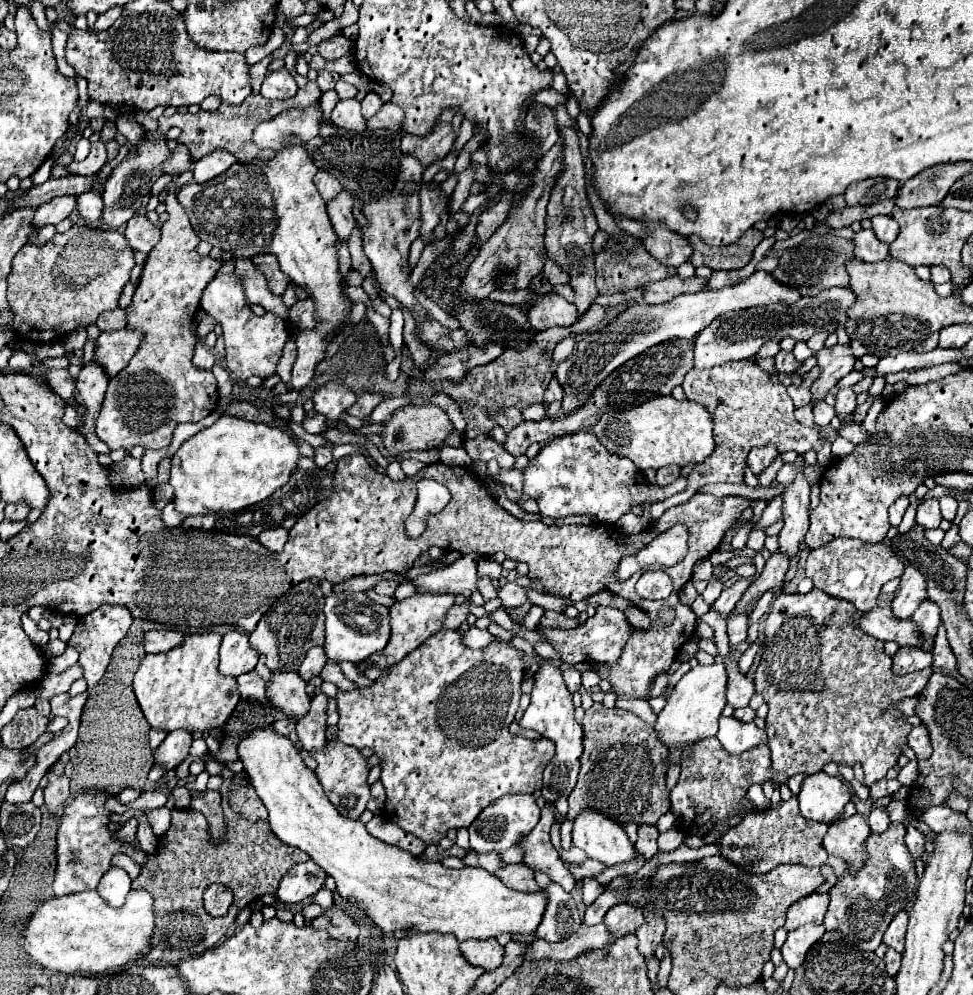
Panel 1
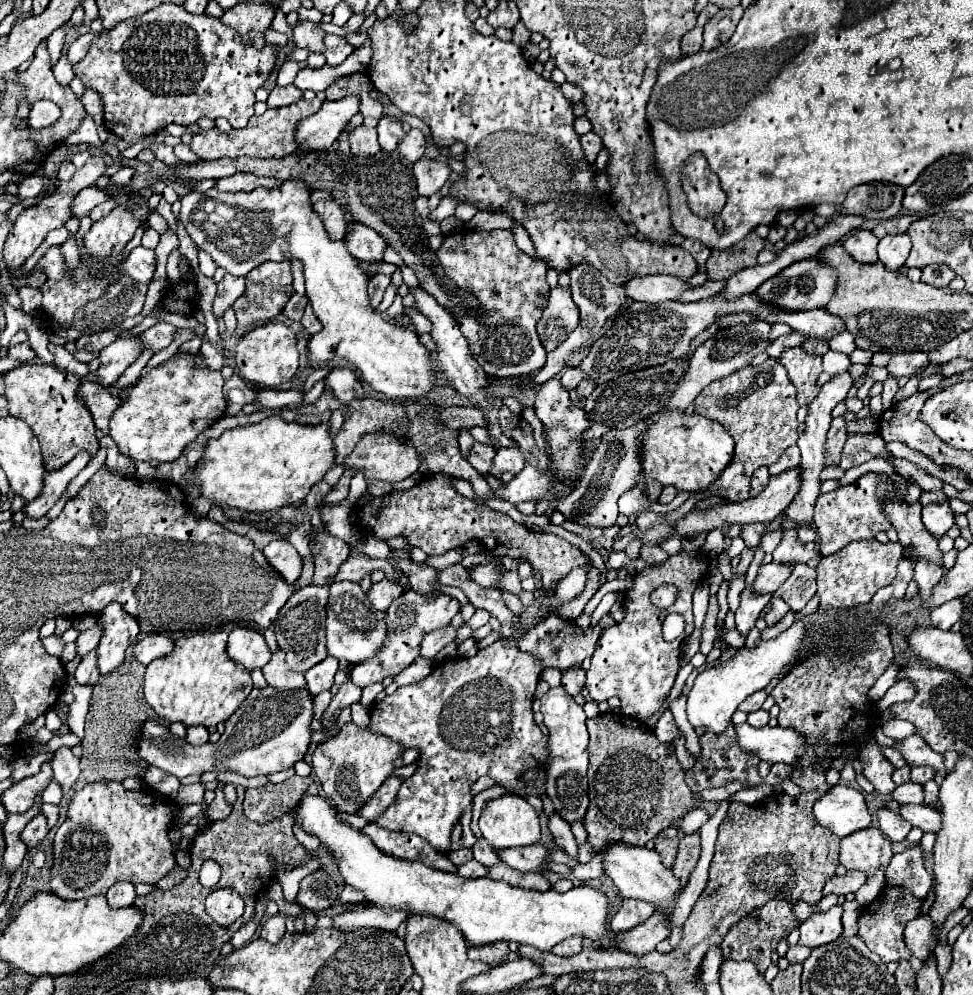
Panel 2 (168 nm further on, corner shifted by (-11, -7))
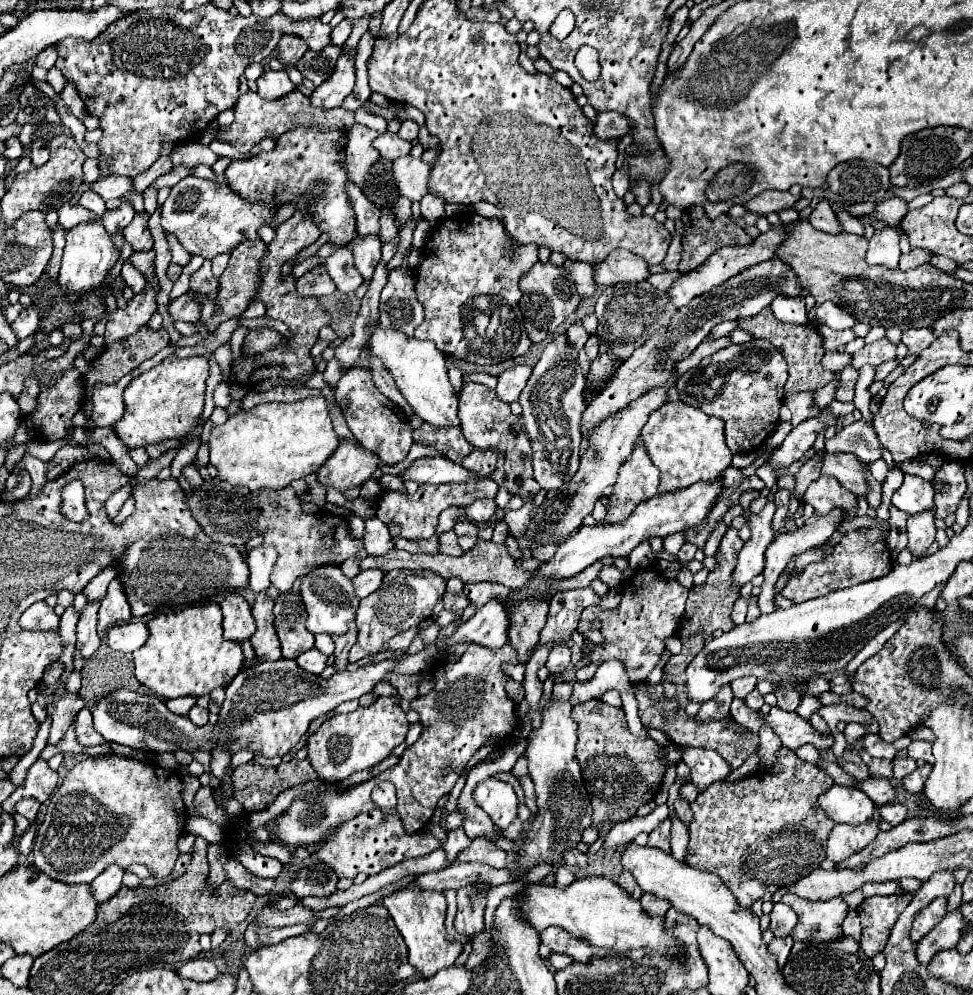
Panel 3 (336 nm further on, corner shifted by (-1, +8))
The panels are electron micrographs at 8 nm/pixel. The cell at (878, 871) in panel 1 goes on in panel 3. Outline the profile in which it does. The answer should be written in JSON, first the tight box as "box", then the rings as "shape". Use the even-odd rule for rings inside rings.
{"box":[857,895,909,957],"shape":[[[873,895],[859,905],[857,911],[863,927],[861,949],[867,953],[867,957],[873,957],[877,951],[885,949],[889,933],[907,903],[909,899],[901,895]]]}

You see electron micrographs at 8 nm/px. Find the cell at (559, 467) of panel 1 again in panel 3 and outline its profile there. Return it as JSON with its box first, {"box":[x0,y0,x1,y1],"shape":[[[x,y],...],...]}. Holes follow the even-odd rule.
{"box":[403,457,481,483],"shape":[[[423,457],[413,461],[405,469],[403,481],[415,483],[467,483],[481,481],[479,475],[473,475],[469,469],[455,461],[447,461],[445,457]]]}

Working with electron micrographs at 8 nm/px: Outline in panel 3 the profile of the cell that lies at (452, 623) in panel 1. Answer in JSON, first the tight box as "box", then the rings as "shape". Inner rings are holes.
{"box":[385,625,419,651],"shape":[[[413,625],[409,631],[403,631],[399,635],[395,635],[391,641],[387,641],[385,645],[385,651],[401,651],[401,649],[407,649],[411,645],[411,641],[419,635],[419,625]]]}

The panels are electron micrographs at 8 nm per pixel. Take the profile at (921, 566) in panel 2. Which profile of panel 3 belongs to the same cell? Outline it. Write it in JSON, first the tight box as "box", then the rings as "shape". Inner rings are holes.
{"box":[907,511,935,559],"shape":[[[923,511],[923,513],[911,515],[907,519],[907,533],[909,533],[907,549],[917,559],[925,557],[927,547],[935,541],[935,525],[933,525],[933,521],[935,521],[935,511]]]}

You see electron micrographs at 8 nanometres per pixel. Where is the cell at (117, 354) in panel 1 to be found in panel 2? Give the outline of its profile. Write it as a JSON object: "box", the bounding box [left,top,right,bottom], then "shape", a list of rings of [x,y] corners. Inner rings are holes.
{"box":[141,320,177,352],"shape":[[[161,320],[155,326],[151,326],[149,330],[145,330],[141,334],[141,338],[145,340],[145,348],[151,348],[153,352],[159,352],[173,342],[175,332],[177,332],[177,328],[173,324],[167,324],[167,322]]]}

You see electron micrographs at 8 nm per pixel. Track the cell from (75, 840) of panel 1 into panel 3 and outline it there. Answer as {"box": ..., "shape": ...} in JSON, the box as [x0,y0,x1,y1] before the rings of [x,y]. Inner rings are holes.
{"box":[33,755,181,885],"shape":[[[117,755],[89,757],[77,763],[67,773],[61,787],[45,801],[41,825],[33,843],[33,865],[51,879],[69,885],[91,883],[109,865],[127,869],[133,863],[143,863],[155,877],[165,877],[179,857],[177,839],[181,835],[181,817],[173,807],[173,801],[181,801],[181,779],[179,775],[175,777],[173,771]]]}

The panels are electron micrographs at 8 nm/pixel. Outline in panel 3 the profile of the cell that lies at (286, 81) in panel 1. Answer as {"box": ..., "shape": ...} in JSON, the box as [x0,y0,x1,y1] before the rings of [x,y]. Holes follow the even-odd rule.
{"box":[257,71,295,99],"shape":[[[267,71],[257,79],[257,85],[259,85],[257,93],[265,99],[279,99],[295,89],[285,71]]]}

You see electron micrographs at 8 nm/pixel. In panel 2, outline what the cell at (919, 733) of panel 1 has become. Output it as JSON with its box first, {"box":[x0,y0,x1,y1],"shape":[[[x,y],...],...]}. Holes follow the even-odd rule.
{"box":[895,734,947,784],"shape":[[[913,734],[913,736],[903,738],[903,740],[899,740],[899,742],[895,744],[895,748],[899,750],[899,754],[901,754],[903,760],[907,762],[907,766],[923,766],[923,764],[927,764],[927,766],[937,768],[935,782],[937,782],[937,784],[943,782],[947,770],[945,770],[945,764],[943,764],[941,754],[933,752],[919,736]]]}

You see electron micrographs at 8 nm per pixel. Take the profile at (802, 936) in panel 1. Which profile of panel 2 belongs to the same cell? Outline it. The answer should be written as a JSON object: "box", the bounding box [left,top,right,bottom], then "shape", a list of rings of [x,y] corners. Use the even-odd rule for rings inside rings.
{"box":[787,944,811,964],"shape":[[[801,944],[789,946],[789,950],[787,950],[787,960],[789,960],[791,964],[803,962],[803,960],[805,960],[805,956],[809,956],[809,952],[811,952],[811,948],[807,948],[807,946],[801,946]]]}

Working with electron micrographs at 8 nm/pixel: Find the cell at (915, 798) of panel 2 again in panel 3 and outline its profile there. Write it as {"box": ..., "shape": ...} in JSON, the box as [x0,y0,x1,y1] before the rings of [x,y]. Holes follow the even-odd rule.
{"box":[901,765,931,793],"shape":[[[925,765],[925,767],[915,769],[911,775],[903,777],[901,783],[903,783],[905,791],[909,791],[909,793],[919,793],[919,791],[923,791],[923,785],[925,785],[929,773],[931,773],[931,765]]]}

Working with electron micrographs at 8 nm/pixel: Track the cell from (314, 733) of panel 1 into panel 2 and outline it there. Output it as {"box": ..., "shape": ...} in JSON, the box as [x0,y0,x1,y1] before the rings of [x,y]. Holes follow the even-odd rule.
{"box":[323,676,361,732],"shape":[[[347,676],[347,682],[345,682],[343,686],[339,686],[339,690],[337,690],[337,694],[333,696],[329,708],[325,710],[325,716],[323,716],[325,732],[331,732],[331,728],[335,726],[335,722],[331,722],[333,712],[335,712],[335,710],[343,710],[343,708],[347,708],[349,704],[359,702],[359,698],[361,698],[361,688],[355,686],[355,684],[349,680],[349,676]]]}

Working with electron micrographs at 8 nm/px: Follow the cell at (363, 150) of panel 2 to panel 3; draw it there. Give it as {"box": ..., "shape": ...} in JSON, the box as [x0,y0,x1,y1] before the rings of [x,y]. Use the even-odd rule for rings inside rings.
{"box":[345,123,379,187],"shape":[[[355,123],[349,131],[347,131],[347,145],[345,145],[345,155],[347,155],[347,167],[349,167],[349,175],[355,181],[357,187],[363,187],[367,181],[367,173],[371,169],[371,165],[379,159],[377,149],[373,147],[373,139],[375,139],[377,131]]]}

